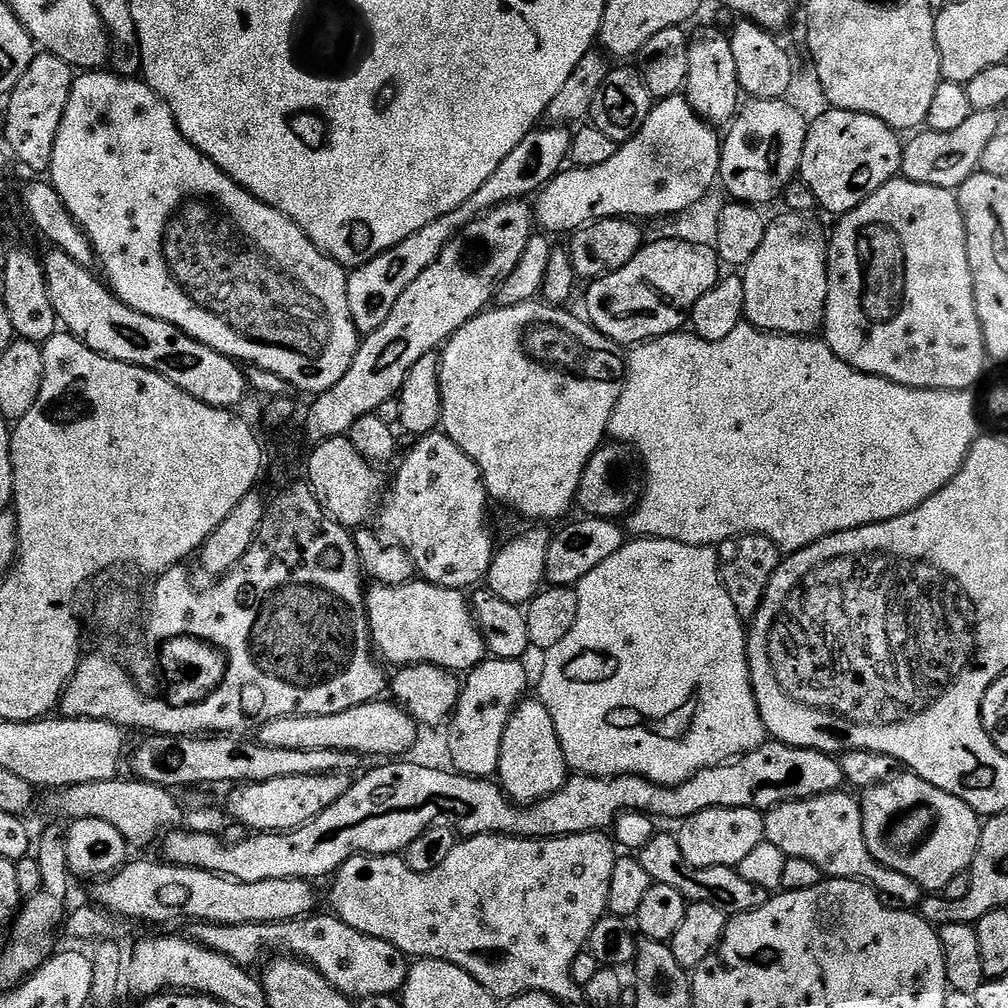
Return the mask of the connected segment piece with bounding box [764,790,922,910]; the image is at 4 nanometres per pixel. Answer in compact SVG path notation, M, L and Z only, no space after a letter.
M841 790L815 796L809 800L795 800L771 809L764 818L764 838L778 846L786 857L806 858L814 862L825 877L838 880L862 880L876 891L891 907L912 910L922 899L918 882L882 866L870 854L862 830L860 801Z

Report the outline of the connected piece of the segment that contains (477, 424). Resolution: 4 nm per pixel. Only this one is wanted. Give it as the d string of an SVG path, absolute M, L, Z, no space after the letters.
M533 302L518 306L489 307L475 316L462 330L458 330L444 345L439 353L440 358L440 393L442 394L442 414L440 422L445 436L453 440L470 459L480 467L484 485L489 497L508 508L516 508L516 512L528 522L548 522L544 520L563 521L571 508L576 504L576 495L582 482L582 474L590 462L590 458L605 443L608 436L608 423L614 414L614 406L618 406L618 398L622 398L624 377L626 375L626 356L621 345L606 338L597 328L593 328L587 319L579 320L576 316L564 312L563 307L547 302Z

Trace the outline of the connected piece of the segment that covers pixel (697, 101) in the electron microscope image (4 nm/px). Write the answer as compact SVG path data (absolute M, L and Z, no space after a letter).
M700 32L690 40L690 74L686 85L690 106L713 126L727 125L742 104L738 66L734 66L732 41L720 32Z

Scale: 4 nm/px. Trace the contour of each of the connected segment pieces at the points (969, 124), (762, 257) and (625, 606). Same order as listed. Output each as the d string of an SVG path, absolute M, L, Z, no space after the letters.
M978 110L973 111L970 118L966 118L963 126L949 130L947 134L931 130L917 131L911 137L913 140L904 144L900 163L903 179L913 180L926 186L959 190L962 182L966 182L966 178L970 178L978 171L986 145L1002 130L1000 115L997 110Z
M783 215L765 227L762 246L758 246L758 250L754 250L754 258L750 258L750 262L743 265L742 275L746 290L744 320L764 332L777 332L779 336L812 336L824 327L830 240L818 225L808 221L811 219L807 215Z
M632 538L624 543L622 550L618 550L618 554L613 554L611 558L606 558L606 562L602 562L602 566L594 566L594 570L590 570L590 574L586 574L586 578L582 578L579 584L575 585L575 589L578 594L578 618L574 618L574 626L570 626L570 634L566 634L566 638L562 638L562 642L558 642L558 646L547 649L547 651L543 653L544 669L540 672L540 693L538 693L540 703L546 706L550 718L554 722L554 730L558 730L558 742L562 742L562 754L566 758L568 767L573 773L582 776L598 776L601 778L611 778L614 776L643 776L646 780L653 780L655 784L671 786L673 784L686 782L691 776L707 768L713 768L719 764L727 764L743 756L746 752L753 752L754 749L761 748L761 746L766 743L762 714L758 710L758 702L754 698L752 679L750 678L746 624L738 614L738 610L734 610L734 601L730 599L730 594L726 594L726 586L720 577L720 558L715 547L686 546L682 542L674 542L673 540Z

